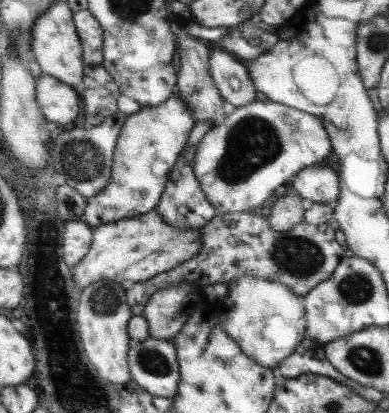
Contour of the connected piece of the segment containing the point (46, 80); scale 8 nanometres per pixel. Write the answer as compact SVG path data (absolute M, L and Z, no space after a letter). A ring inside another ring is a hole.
M42 73L35 78L36 101L49 126L63 126L75 121L82 108L80 89Z

